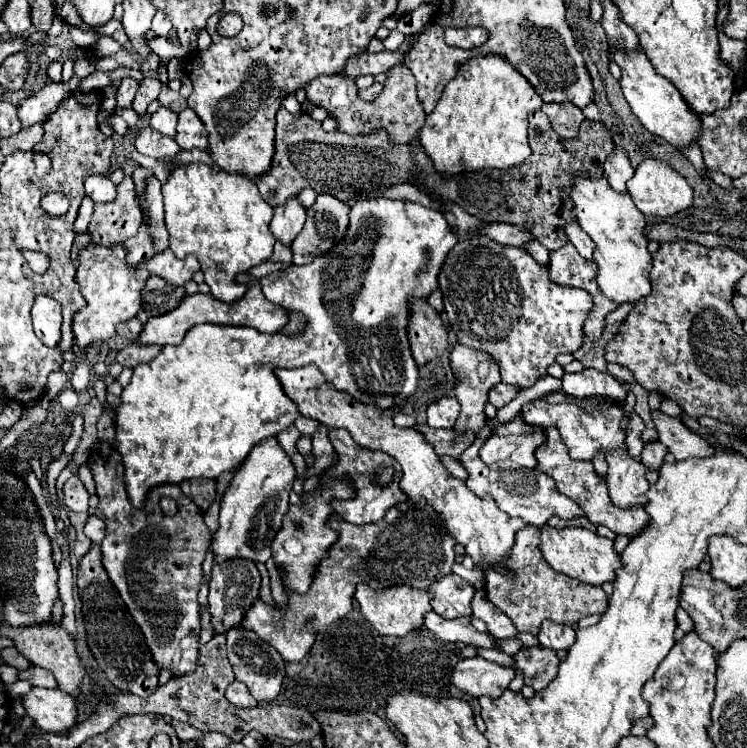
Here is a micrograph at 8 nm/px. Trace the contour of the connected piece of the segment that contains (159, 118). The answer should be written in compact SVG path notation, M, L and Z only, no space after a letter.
M159 108L151 118L149 118L149 124L157 130L157 132L161 132L161 134L165 134L165 136L171 136L171 138L175 138L175 126L177 126L177 114L173 112L173 110L169 110L169 108Z

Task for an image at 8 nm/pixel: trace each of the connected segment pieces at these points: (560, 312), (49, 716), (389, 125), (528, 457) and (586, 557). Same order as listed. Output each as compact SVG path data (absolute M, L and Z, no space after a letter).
M477 236L477 238L467 238L467 240L459 240L455 244L455 248L449 252L441 274L439 274L439 288L443 292L443 304L445 304L445 316L451 324L451 330L457 334L457 342L465 344L469 348L475 350L483 350L487 352L497 364L499 364L499 372L501 372L501 380L507 384L519 384L521 388L527 388L531 384L535 384L541 376L547 374L549 364L555 364L555 358L559 354L573 354L577 352L583 342L585 342L585 334L583 334L583 324L587 320L589 310L593 310L593 296L589 296L589 292L573 288L573 286L561 286L561 284L553 284L553 280L549 280L549 266L547 264L539 264L525 248L515 248L515 246L503 246L503 244L493 244L493 240L485 240L485 236Z
M31 688L21 696L25 716L45 732L67 732L77 722L75 698L61 688Z
M397 64L387 70L383 92L373 102L363 102L357 96L357 86L353 84L353 78L343 78L341 74L317 76L317 80L311 80L305 90L307 100L311 100L315 106L325 106L331 116L339 120L337 128L347 134L367 134L373 128L385 128L395 144L407 144L415 140L421 126L425 124L425 112L417 98L415 78L405 64Z
M529 434L529 436L489 436L481 446L481 460L485 464L497 464L505 460L513 460L519 466L535 466L535 450L545 442L545 434Z
M549 524L539 526L541 530L541 544L539 552L543 558L557 570L571 578L577 578L587 584L603 584L607 580L615 580L615 570L621 566L619 554L613 548L613 540L595 536L595 532L587 528L553 528Z

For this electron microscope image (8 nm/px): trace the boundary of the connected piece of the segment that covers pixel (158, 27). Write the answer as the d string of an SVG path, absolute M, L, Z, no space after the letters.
M157 12L155 18L153 18L153 24L151 24L151 30L157 34L157 36L167 36L171 32L171 24L169 20L165 18L163 12Z

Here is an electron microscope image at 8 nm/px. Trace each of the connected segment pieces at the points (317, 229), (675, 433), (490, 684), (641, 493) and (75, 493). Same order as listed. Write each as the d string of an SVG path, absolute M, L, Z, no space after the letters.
M319 194L315 204L307 210L301 234L291 244L293 264L309 264L313 256L331 250L333 240L339 242L347 230L349 208L349 204L329 194Z
M651 410L651 418L659 432L659 440L677 460L713 454L713 448L709 448L709 444L697 432L691 432L679 418L667 416L661 410Z
M469 658L461 660L451 674L451 684L457 686L459 690L471 694L473 698L489 696L489 698L499 698L509 682L515 678L513 668L505 668L499 664L485 662L483 658Z
M609 452L607 464L607 488L611 502L617 508L645 506L645 492L649 490L649 482L645 478L647 468L627 452Z
M73 474L65 486L63 486L63 500L65 500L65 508L69 512L81 512L81 510L89 510L89 494L83 486L83 482L79 480L77 474Z

